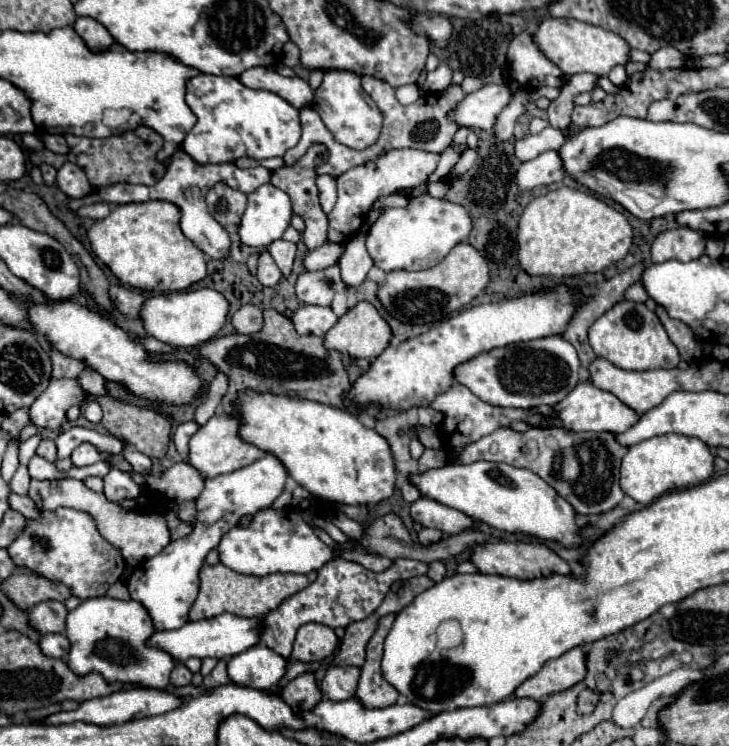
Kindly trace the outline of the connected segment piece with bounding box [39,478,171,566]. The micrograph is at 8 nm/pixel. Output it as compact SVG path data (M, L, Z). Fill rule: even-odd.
M73 478L53 480L53 506L39 506L39 510L55 510L59 506L69 506L69 508L89 512L95 518L97 528L103 534L103 538L107 538L107 542L111 542L115 548L121 550L121 554L129 566L139 566L141 562L159 554L159 550L163 550L171 542L167 520L159 512L155 512L155 514L125 512L121 506L107 502L105 494L87 490L87 486L83 486L81 480L73 480Z

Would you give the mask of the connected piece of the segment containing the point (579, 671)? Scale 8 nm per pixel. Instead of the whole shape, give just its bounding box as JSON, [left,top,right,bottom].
[517,648,587,700]

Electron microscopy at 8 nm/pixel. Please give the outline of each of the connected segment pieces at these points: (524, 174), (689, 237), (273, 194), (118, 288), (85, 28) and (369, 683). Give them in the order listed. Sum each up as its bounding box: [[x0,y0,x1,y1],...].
[[515,150,565,190],[651,228,705,262],[239,184,293,248],[109,284,145,318],[73,18,113,52],[355,614,399,708]]

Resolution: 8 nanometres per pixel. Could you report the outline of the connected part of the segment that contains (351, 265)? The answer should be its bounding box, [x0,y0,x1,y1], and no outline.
[339,234,373,286]

